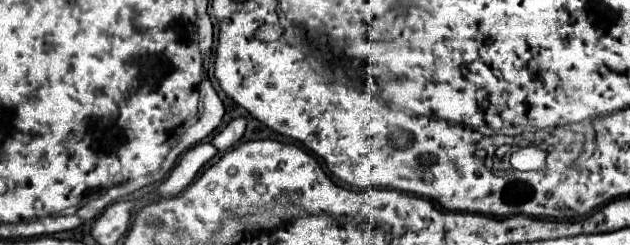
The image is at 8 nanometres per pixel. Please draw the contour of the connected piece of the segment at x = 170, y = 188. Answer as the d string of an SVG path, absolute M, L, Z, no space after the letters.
M199 142L193 148L189 148L179 164L171 170L171 174L163 180L163 184L159 186L159 196L173 196L179 194L181 190L185 190L195 176L199 174L199 170L217 154L217 148L211 142Z

